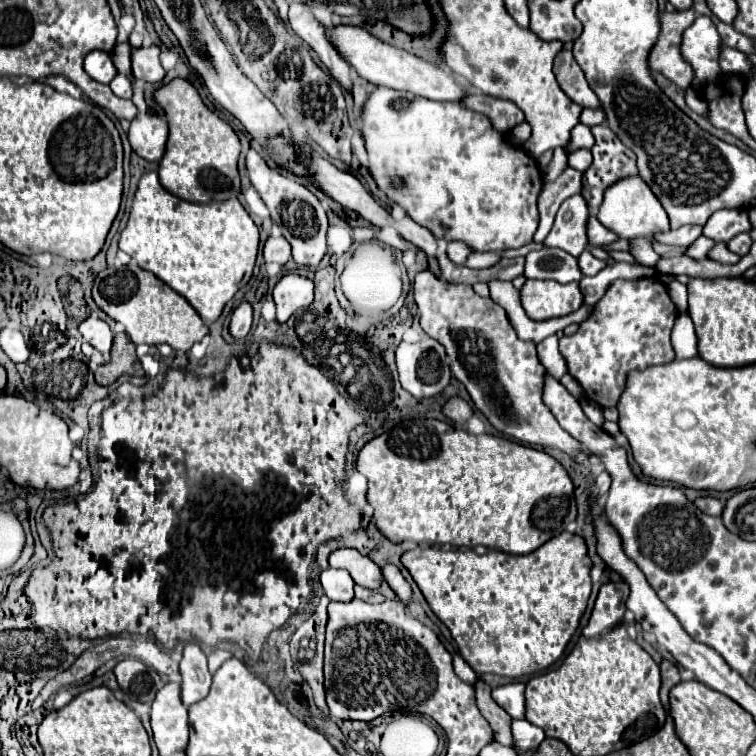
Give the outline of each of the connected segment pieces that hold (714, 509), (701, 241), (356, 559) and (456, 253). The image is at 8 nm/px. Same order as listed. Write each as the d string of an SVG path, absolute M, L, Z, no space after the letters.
M701 496L695 500L695 504L697 504L697 508L701 508L703 512L707 512L711 516L721 516L721 512L723 512L723 502L719 502L713 496Z
M701 235L688 247L686 254L696 260L705 259L714 244L713 240Z
M341 548L341 550L331 552L329 564L331 564L331 568L347 570L351 574L353 582L359 586L365 586L369 590L377 590L381 586L383 574L381 574L379 566L369 556L359 554L359 550L355 550L355 548Z
M449 242L447 256L449 256L449 260L451 260L453 264L457 264L457 266L465 264L465 260L467 260L469 254L471 254L471 250L469 250L469 246L465 246L463 242Z

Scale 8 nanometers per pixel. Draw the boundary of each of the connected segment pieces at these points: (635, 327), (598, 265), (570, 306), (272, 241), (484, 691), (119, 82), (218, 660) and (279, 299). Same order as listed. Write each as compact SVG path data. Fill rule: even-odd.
M659 278L615 280L593 306L589 320L585 320L573 336L559 340L559 350L567 360L569 374L577 378L589 400L601 408L617 406L631 370L645 370L675 360L669 336L675 318L677 308Z
M585 250L577 260L579 260L579 268L581 268L583 276L593 276L593 274L597 274L599 270L603 270L607 266L607 262L597 260L589 250Z
M527 280L521 288L521 302L533 320L565 316L583 304L579 282L557 284L553 280Z
M269 236L265 240L263 256L265 256L265 262L275 262L283 266L291 260L291 246L283 236Z
M477 682L475 684L475 692L477 692L477 706L483 714L483 718L491 724L493 733L495 734L495 740L499 744L505 744L505 746L513 746L513 736L511 736L511 722L512 718L501 710L495 700L491 698L491 686L487 682Z
M117 70L117 76L111 80L109 86L119 98L131 98L133 96L133 84L129 78L125 78L125 70Z
M215 650L211 656L209 656L209 672L213 674L225 660L229 660L231 654L227 650Z
M285 274L273 290L277 320L287 322L287 318L293 316L297 310L307 308L313 302L313 288L313 280L309 278L299 274Z

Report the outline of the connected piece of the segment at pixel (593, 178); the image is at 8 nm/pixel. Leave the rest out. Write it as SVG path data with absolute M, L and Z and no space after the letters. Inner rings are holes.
M607 124L593 126L591 132L595 136L595 146L591 148L593 164L583 174L581 196L589 204L589 210L597 214L605 188L625 176L637 174L637 156L617 140L617 134Z

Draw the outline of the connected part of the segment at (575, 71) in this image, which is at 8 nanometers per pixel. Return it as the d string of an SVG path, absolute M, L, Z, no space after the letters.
M561 50L555 56L555 64L553 64L553 72L557 76L557 82L561 86L561 90L577 104L587 106L587 108L599 108L599 98L597 94L589 88L585 74L581 70L581 66L577 64L577 60L573 58L571 50Z

